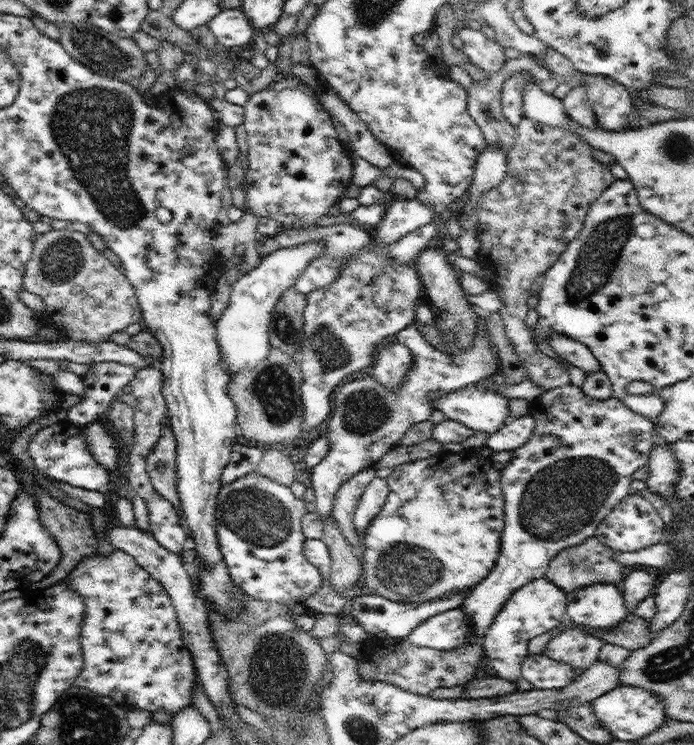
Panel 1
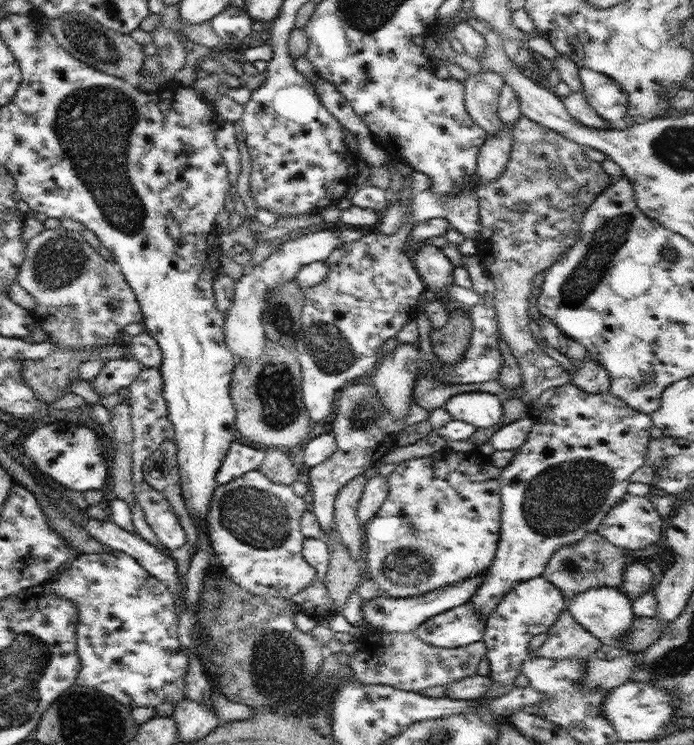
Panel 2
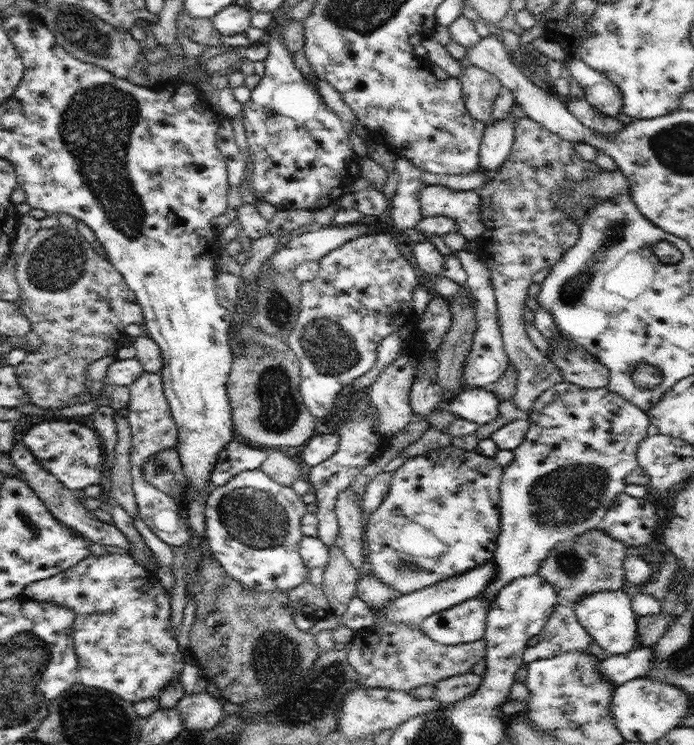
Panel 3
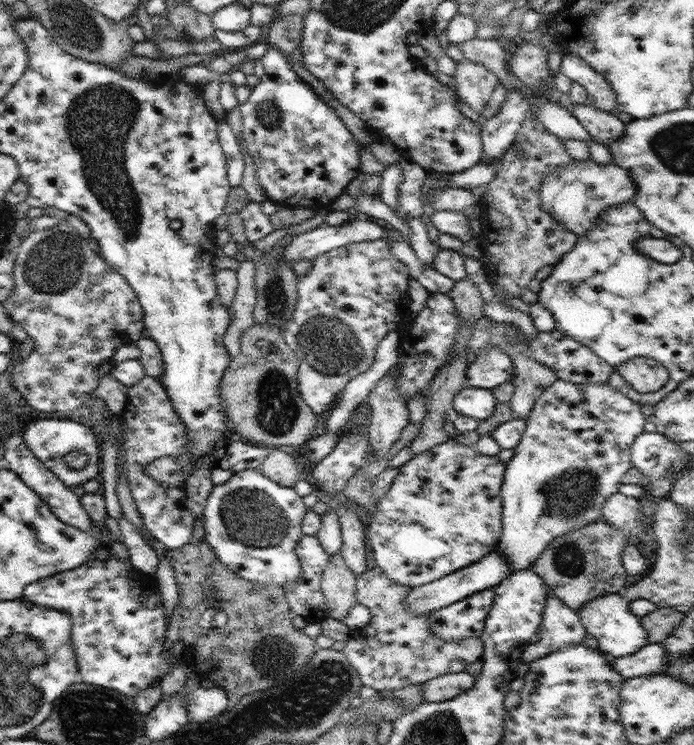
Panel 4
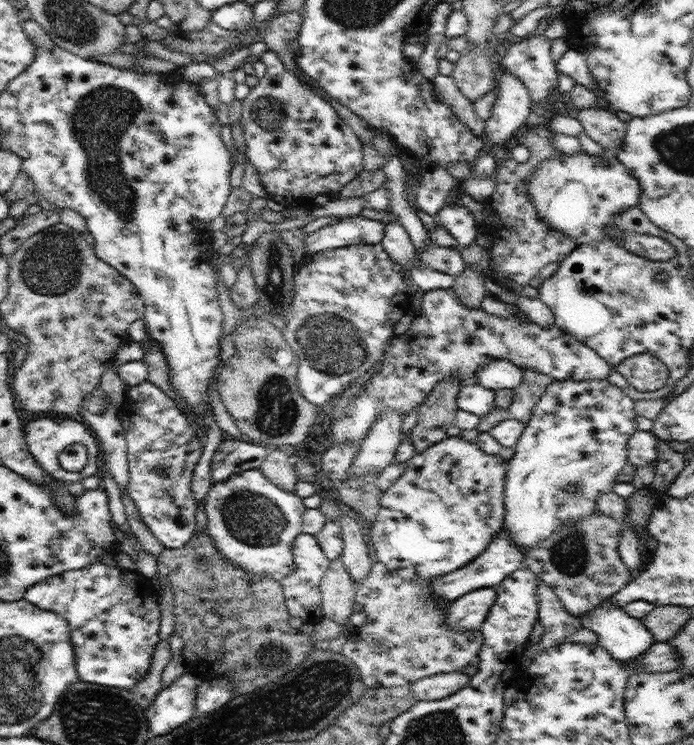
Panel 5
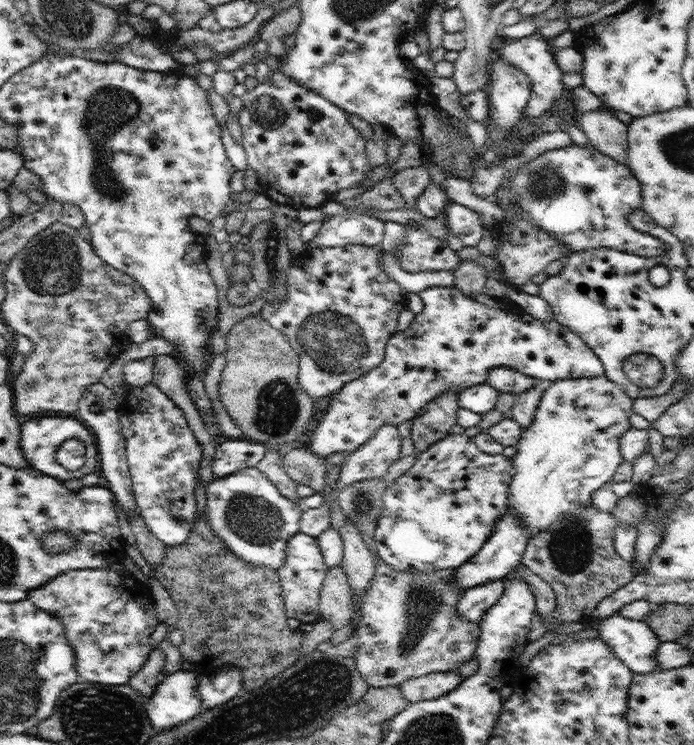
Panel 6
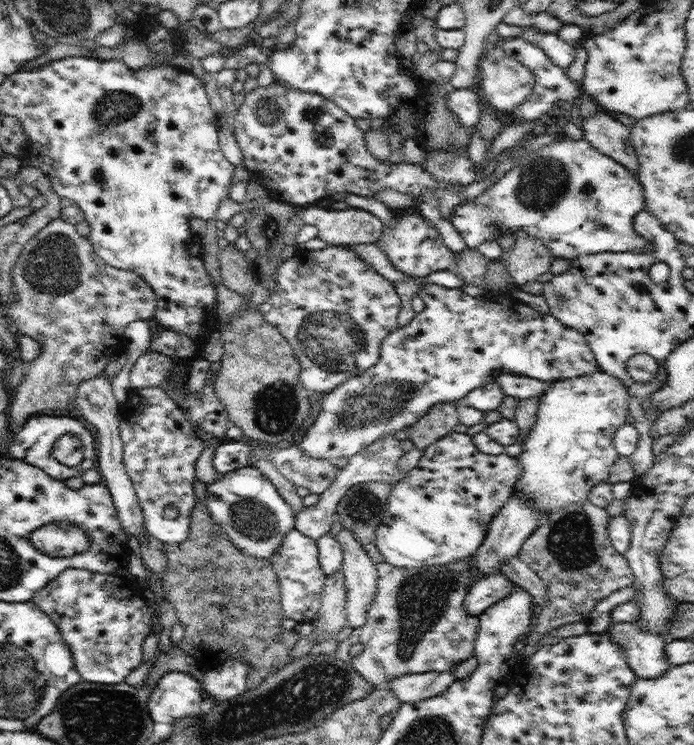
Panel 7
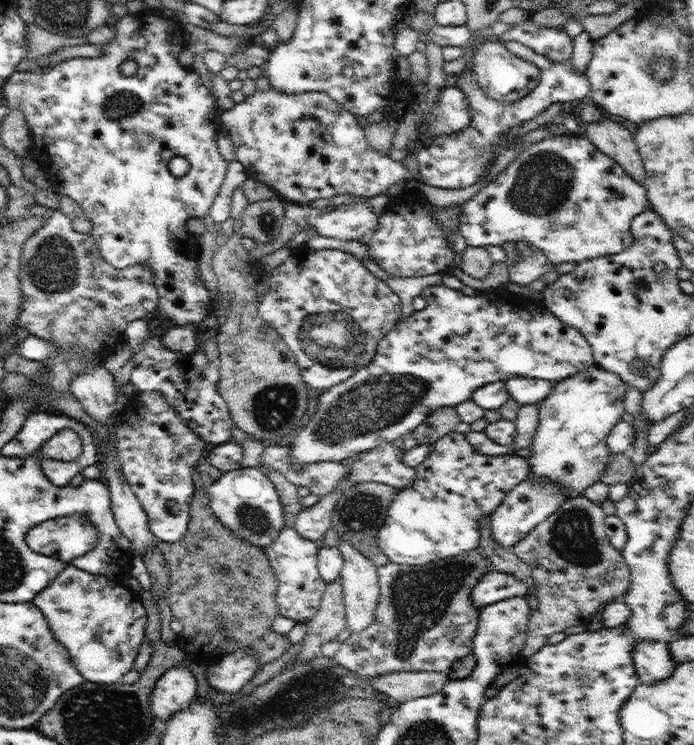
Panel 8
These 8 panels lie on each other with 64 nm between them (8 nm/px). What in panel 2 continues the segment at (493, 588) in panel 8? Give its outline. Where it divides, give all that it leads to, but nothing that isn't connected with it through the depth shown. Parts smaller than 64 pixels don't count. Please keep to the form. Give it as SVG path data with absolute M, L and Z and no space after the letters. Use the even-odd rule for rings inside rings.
M470 602L426 620L416 635L424 643L440 648L466 647L482 641L487 621Z

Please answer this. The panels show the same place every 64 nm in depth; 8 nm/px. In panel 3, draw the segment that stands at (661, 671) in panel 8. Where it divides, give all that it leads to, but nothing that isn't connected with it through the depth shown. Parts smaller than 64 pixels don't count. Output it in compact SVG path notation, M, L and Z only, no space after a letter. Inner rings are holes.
M627 588L617 591L593 592L580 599L572 608L576 619L593 641L609 655L626 654L638 648L638 616L631 608L632 594Z

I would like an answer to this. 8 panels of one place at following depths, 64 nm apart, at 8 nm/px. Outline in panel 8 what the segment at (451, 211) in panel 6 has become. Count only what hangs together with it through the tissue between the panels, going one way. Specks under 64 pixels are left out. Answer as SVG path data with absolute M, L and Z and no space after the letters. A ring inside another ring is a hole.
M551 136L523 148L498 177L464 203L459 232L468 246L502 246L504 242L526 241L539 248L555 267L604 255L615 255L632 246L631 224L635 216L650 209L646 188L632 179L612 158L602 153L586 136Z

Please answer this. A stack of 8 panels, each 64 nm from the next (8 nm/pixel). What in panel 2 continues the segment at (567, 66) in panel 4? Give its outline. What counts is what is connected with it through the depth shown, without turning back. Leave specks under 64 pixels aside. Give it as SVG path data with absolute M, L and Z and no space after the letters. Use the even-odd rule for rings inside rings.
M579 68L579 77L583 84L583 93L592 108L604 119L607 120L611 128L622 126L622 119L627 115L629 98L625 90L615 80L599 72L594 72L589 68Z

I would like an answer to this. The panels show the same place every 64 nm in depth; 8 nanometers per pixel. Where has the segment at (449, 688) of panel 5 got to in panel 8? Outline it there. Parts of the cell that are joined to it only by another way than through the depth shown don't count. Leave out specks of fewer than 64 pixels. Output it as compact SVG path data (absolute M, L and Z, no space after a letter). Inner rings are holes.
M402 671L371 678L369 685L377 692L401 703L440 692L448 680L450 680L449 676L440 674L440 672Z

